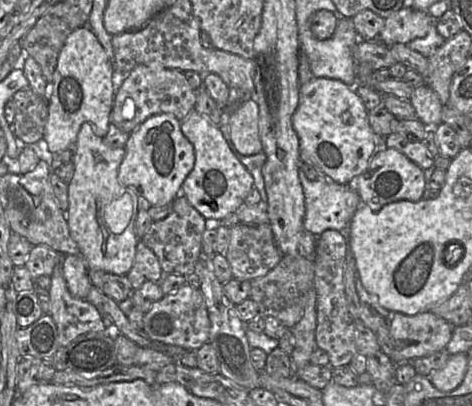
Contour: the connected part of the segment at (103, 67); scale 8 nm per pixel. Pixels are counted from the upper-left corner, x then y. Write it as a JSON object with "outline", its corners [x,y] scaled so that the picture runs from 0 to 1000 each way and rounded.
{"outline":[[[184,62],[146,84],[125,131],[112,200],[104,204],[102,293],[91,340],[106,377],[144,367],[155,382],[163,333],[182,300],[195,308],[201,333],[214,340],[225,335],[244,236],[239,177],[235,148]]]}

